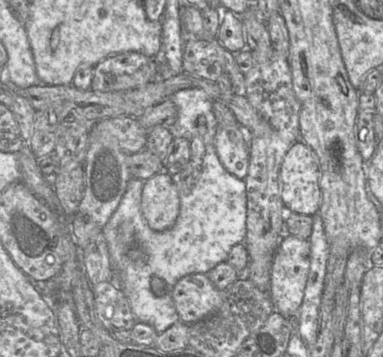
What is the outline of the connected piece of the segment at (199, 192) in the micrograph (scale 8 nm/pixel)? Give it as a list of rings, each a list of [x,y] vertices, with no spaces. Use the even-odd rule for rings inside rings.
[[[199,88],[181,89],[170,99],[177,109],[177,120],[168,128],[173,138],[186,138],[191,141],[198,135],[198,117],[204,116],[207,120],[207,131],[203,137],[205,154],[196,184],[188,194],[180,194],[179,214],[174,225],[165,231],[158,232],[148,226],[141,212],[143,181],[132,177],[116,210],[102,229],[107,242],[111,267],[117,275],[118,286],[127,298],[136,321],[152,326],[158,334],[180,321],[171,297],[171,291],[177,281],[189,274],[207,274],[216,265],[225,262],[231,248],[236,244],[244,243],[246,236],[246,186],[244,180],[226,171],[216,154],[214,145],[216,119],[212,112],[215,100]]]

